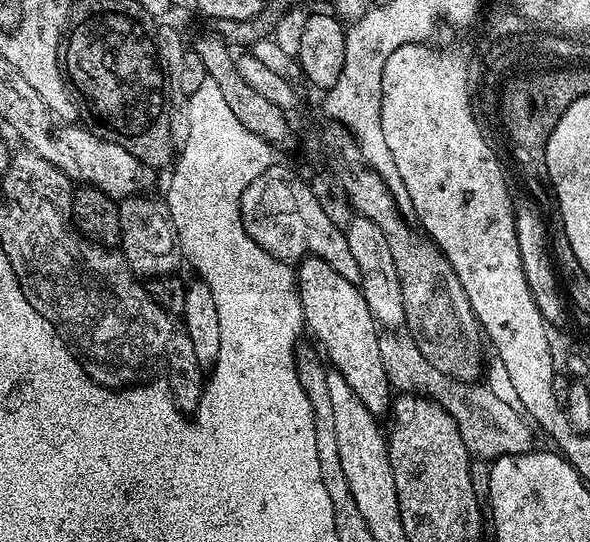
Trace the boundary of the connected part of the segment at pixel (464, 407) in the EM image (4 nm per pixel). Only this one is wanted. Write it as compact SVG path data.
M390 329L379 334L378 340L380 357L384 357L384 373L388 373L391 388L398 393L427 395L440 404L456 423L456 429L460 429L460 437L475 460L493 461L502 455L522 455L535 446L531 424L509 398L501 399L496 392L478 387L482 385L465 383L440 373L440 369L432 365L424 353L420 353L413 335L409 333Z

